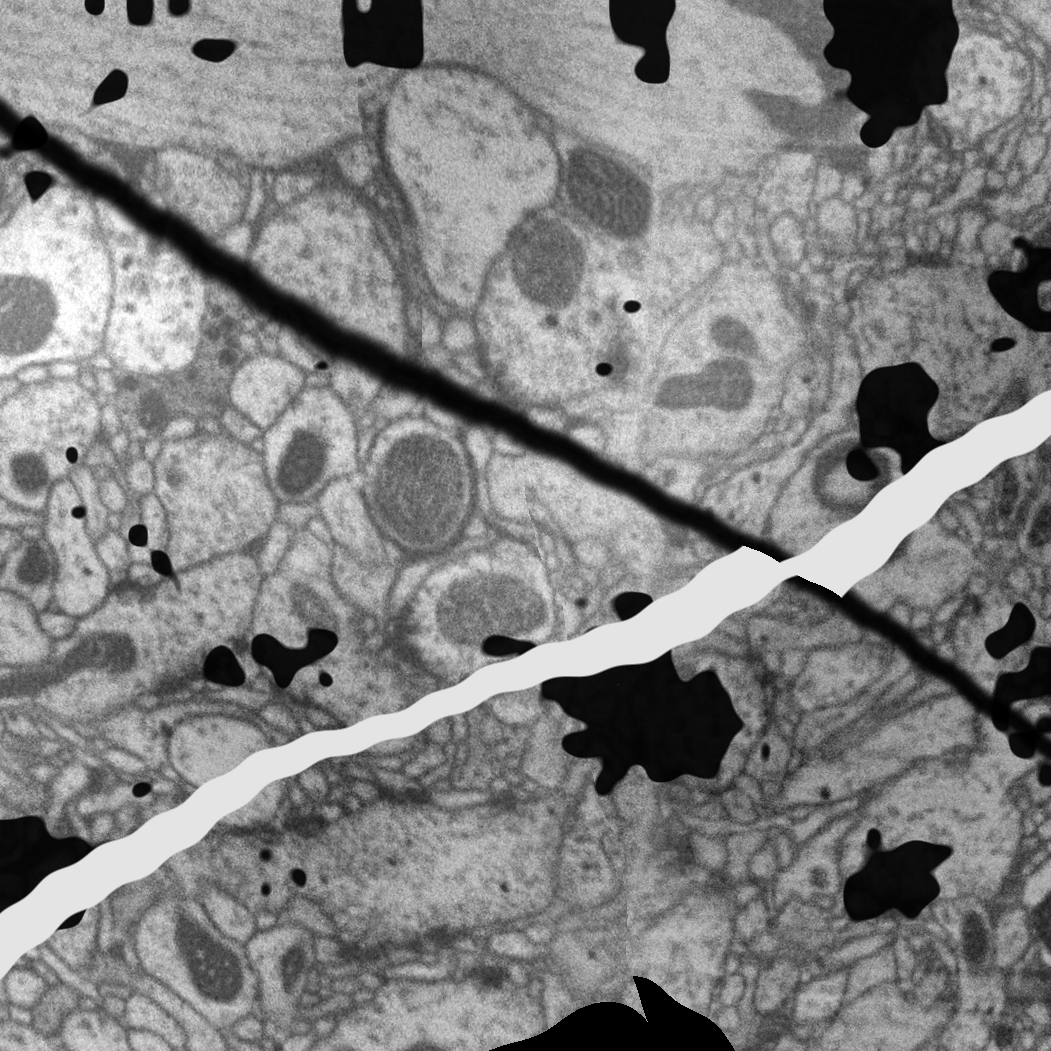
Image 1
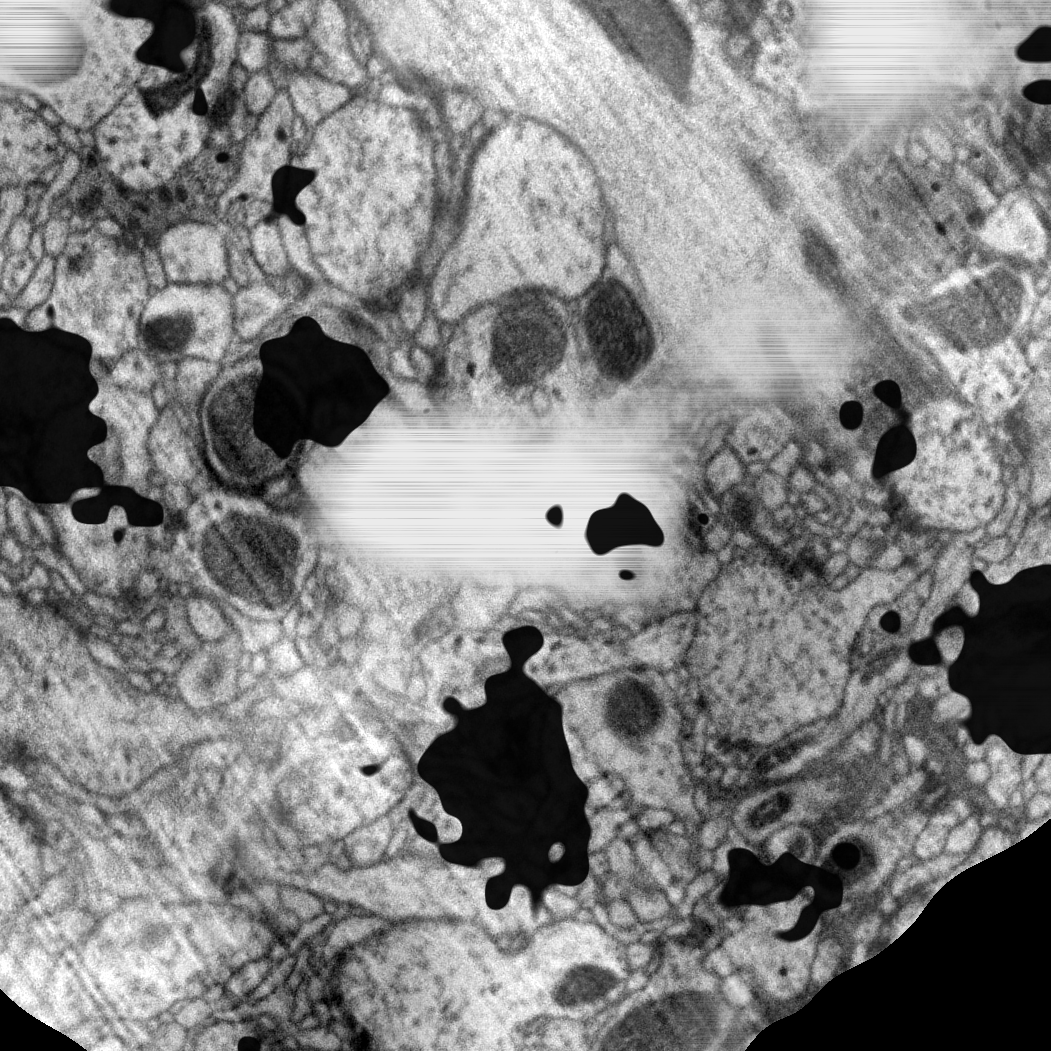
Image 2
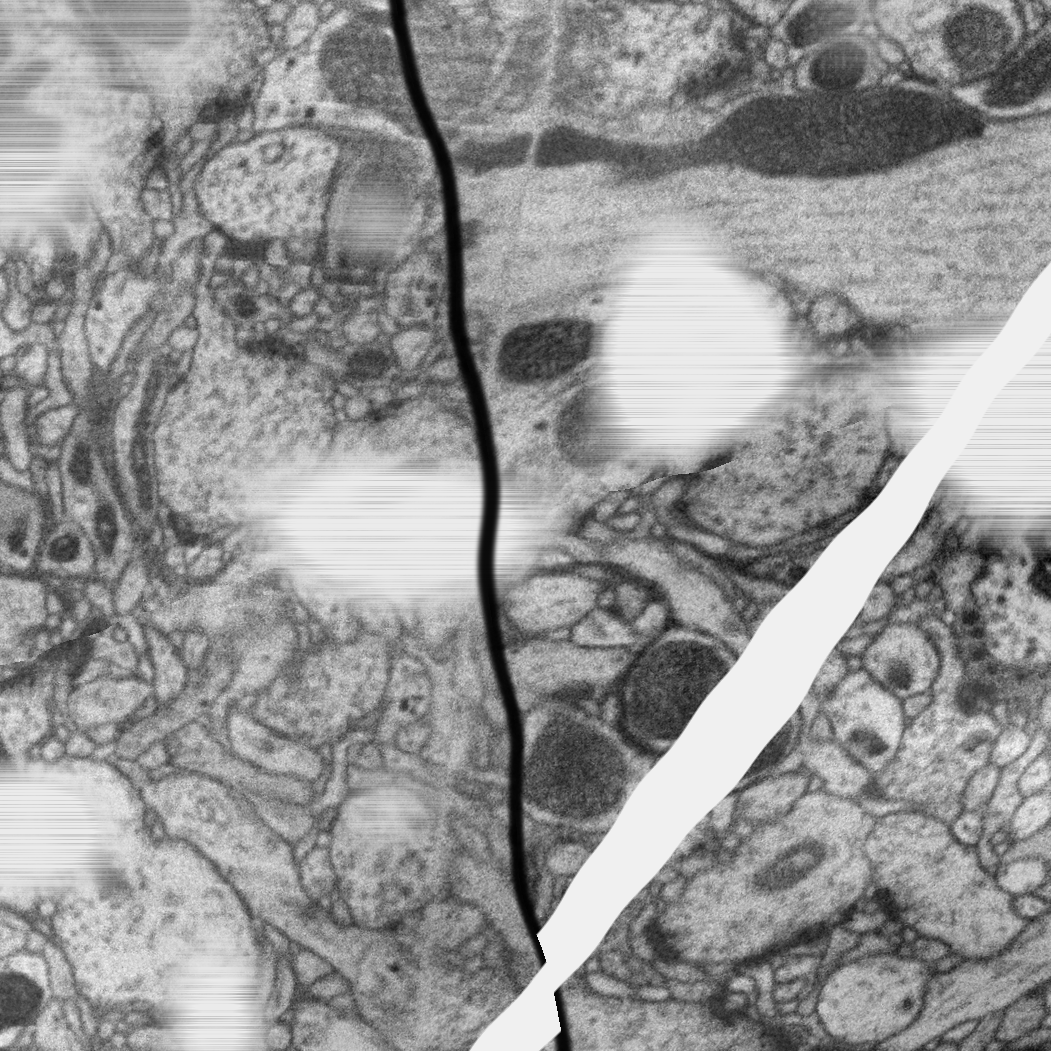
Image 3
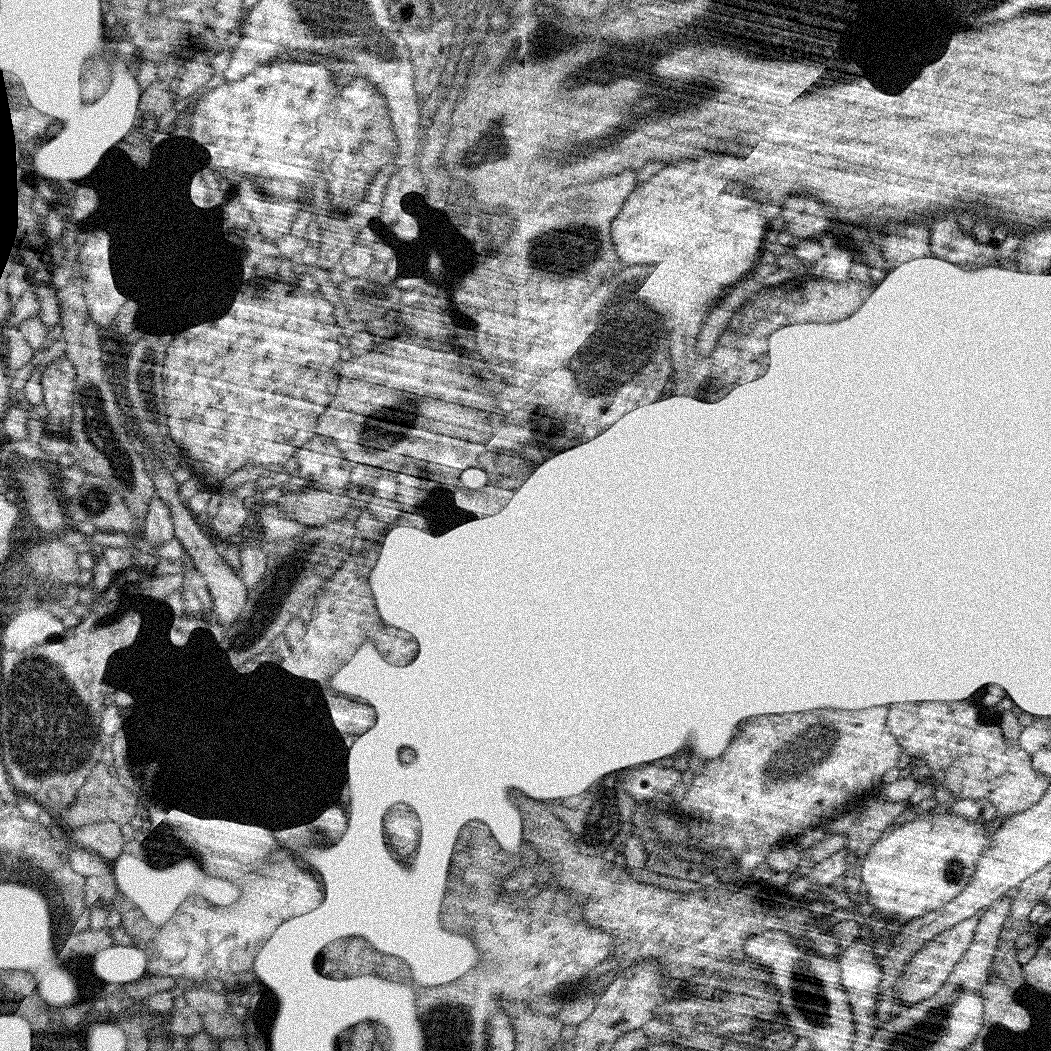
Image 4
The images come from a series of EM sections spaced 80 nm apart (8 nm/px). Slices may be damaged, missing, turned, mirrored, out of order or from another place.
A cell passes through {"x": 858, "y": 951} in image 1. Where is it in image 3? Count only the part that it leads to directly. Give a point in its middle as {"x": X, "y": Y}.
{"x": 159, "y": 1040}

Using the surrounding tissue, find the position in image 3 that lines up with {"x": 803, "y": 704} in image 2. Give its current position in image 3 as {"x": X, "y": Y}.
{"x": 169, "y": 451}

